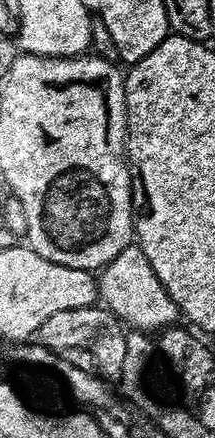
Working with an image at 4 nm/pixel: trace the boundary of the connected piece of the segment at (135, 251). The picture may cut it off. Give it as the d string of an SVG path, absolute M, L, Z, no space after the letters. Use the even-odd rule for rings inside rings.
M130 244L100 271L97 293L106 310L134 331L160 332L176 323L179 318L177 305L163 288L155 268L147 260L141 247ZM154 330L154 331L153 331Z

